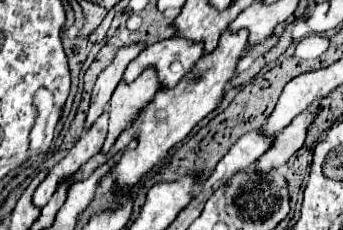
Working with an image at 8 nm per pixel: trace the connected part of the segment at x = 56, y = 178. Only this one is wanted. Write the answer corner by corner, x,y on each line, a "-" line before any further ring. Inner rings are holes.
103,112
97,118
97,122
81,134
77,144
67,152
67,156
49,170
47,178
39,184
39,188
35,190
35,196
33,196
33,204
37,208
41,208
41,206
45,206
45,202
49,202
49,198
53,196
53,190
57,190
57,186
61,182
71,178
91,156
99,154
99,150
105,142
105,136
107,136
107,118
109,118
107,112

